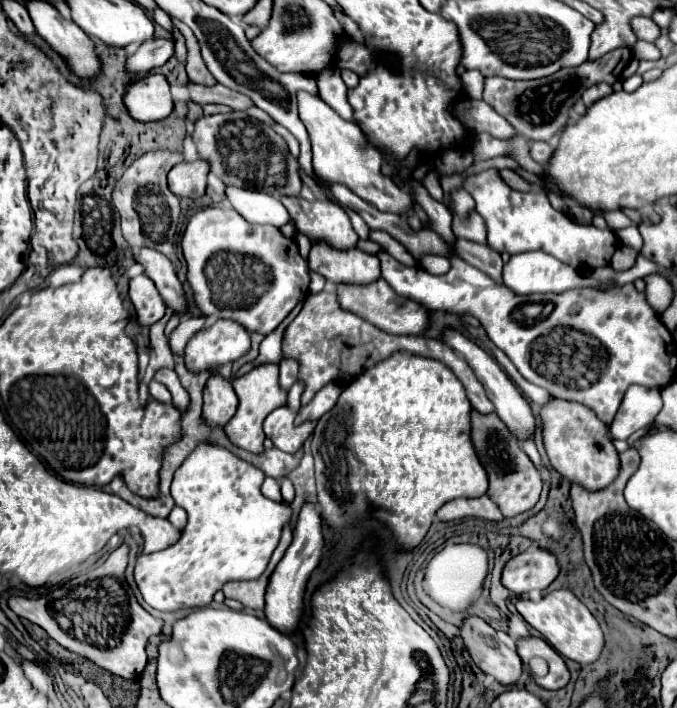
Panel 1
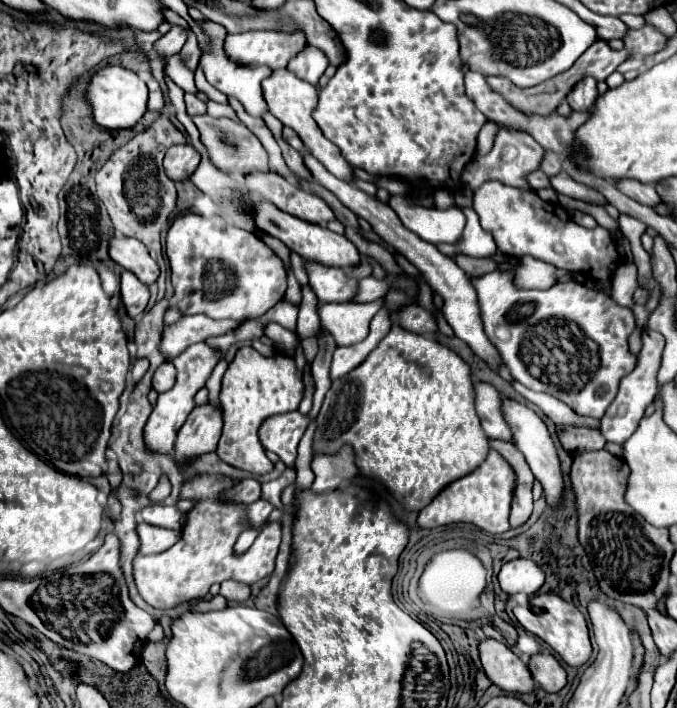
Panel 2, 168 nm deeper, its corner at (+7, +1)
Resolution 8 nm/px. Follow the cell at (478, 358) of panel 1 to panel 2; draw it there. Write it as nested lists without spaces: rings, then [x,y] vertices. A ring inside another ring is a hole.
[[[501,395],[501,401],[505,401],[505,421],[509,421],[509,429],[513,433],[515,447],[523,453],[533,475],[541,481],[545,497],[547,497],[547,505],[557,505],[561,501],[561,493],[563,493],[563,477],[561,477],[561,469],[559,469],[559,457],[557,457],[553,441],[549,437],[547,425],[527,405],[521,405],[505,395]]]

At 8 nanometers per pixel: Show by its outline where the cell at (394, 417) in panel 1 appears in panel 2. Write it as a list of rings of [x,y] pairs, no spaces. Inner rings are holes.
[[[397,325],[391,327],[391,331],[383,337],[383,341],[367,355],[367,359],[355,367],[351,373],[343,375],[341,379],[335,379],[331,389],[327,391],[325,395],[325,401],[323,401],[323,407],[317,415],[317,431],[315,431],[315,437],[313,437],[313,455],[335,455],[337,451],[341,451],[343,445],[351,445],[353,447],[353,453],[355,453],[355,465],[359,469],[359,475],[365,477],[365,479],[375,479],[375,481],[381,481],[385,485],[385,489],[399,501],[399,505],[405,509],[405,511],[415,511],[419,513],[423,507],[427,507],[437,495],[439,491],[443,491],[447,485],[451,485],[453,481],[461,479],[461,477],[467,477],[469,473],[473,473],[487,457],[489,453],[489,445],[487,445],[487,435],[483,433],[481,425],[479,425],[479,417],[475,413],[475,405],[473,405],[473,381],[471,381],[471,371],[469,371],[469,365],[451,349],[447,349],[445,345],[433,341],[433,339],[427,339],[423,335],[415,335],[415,333],[409,333]]]

